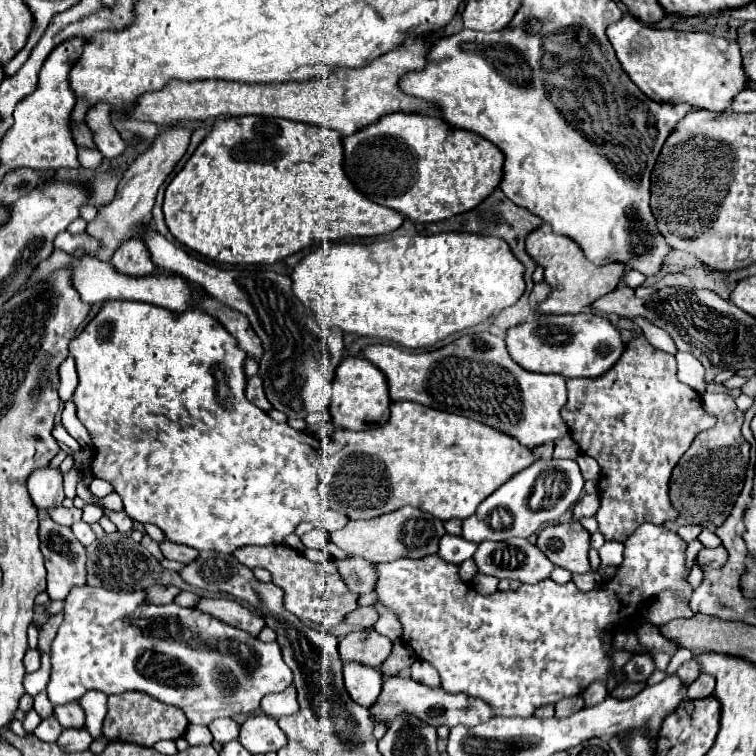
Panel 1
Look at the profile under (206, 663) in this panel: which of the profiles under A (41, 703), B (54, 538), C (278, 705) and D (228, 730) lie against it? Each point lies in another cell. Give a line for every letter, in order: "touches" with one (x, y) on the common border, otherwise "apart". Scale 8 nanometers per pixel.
A: touches (48, 698)
B: touches (72, 587)
C: touches (273, 692)
D: touches (220, 718)

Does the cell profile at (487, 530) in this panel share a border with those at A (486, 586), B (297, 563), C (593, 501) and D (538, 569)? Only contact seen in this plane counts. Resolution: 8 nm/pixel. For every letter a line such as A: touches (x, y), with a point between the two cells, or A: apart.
A: apart
B: apart
C: touches (577, 502)
D: touches (503, 540)

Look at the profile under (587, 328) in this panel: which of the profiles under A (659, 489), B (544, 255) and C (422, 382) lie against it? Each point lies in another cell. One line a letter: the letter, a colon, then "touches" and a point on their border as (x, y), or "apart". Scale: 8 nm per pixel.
A: touches (603, 372)
B: touches (564, 313)
C: touches (525, 368)

